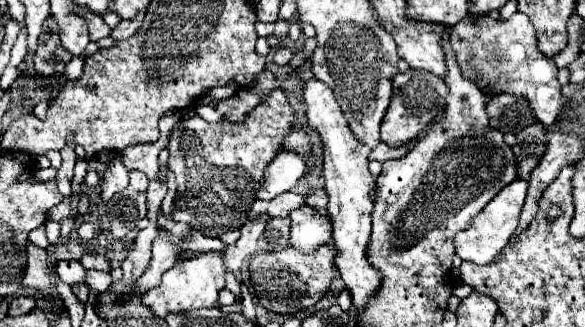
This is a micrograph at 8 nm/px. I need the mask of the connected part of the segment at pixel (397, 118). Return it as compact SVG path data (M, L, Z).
M407 70L393 76L393 96L381 122L381 140L389 146L405 146L417 136L421 136L423 130L443 114L445 96L445 82L425 70Z

